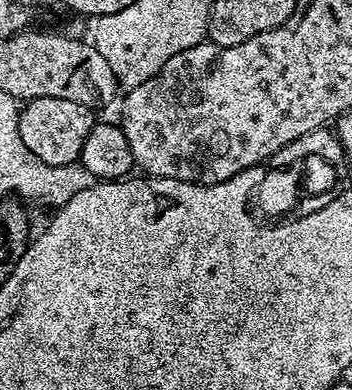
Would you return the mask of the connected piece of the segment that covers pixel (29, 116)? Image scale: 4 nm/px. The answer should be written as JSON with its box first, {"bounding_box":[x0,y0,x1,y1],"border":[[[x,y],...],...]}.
{"bounding_box":[18,98,98,166],"border":[[[34,98],[21,107],[18,118],[18,134],[22,134],[22,142],[42,162],[50,166],[66,166],[75,164],[82,154],[82,145],[90,135],[90,130],[98,123],[93,109],[82,106],[78,102],[69,102],[66,98]]]}

